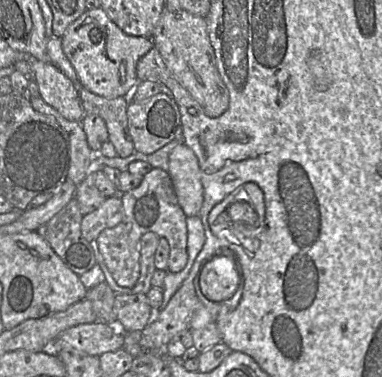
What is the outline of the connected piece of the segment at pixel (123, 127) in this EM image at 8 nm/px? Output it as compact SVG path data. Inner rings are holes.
M79 87L78 94L81 106L87 115L98 115L106 124L108 141L117 152L117 156L125 158L133 154L134 144L128 133L127 108L129 96L108 99L96 95L86 88Z

